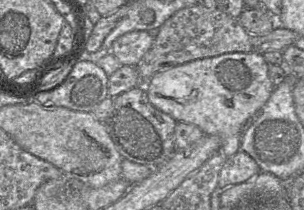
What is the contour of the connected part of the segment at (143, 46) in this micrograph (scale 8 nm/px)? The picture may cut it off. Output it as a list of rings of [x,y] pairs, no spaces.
[[[136,30],[118,37],[111,46],[111,53],[122,65],[136,66],[151,48],[154,38],[148,31]]]

